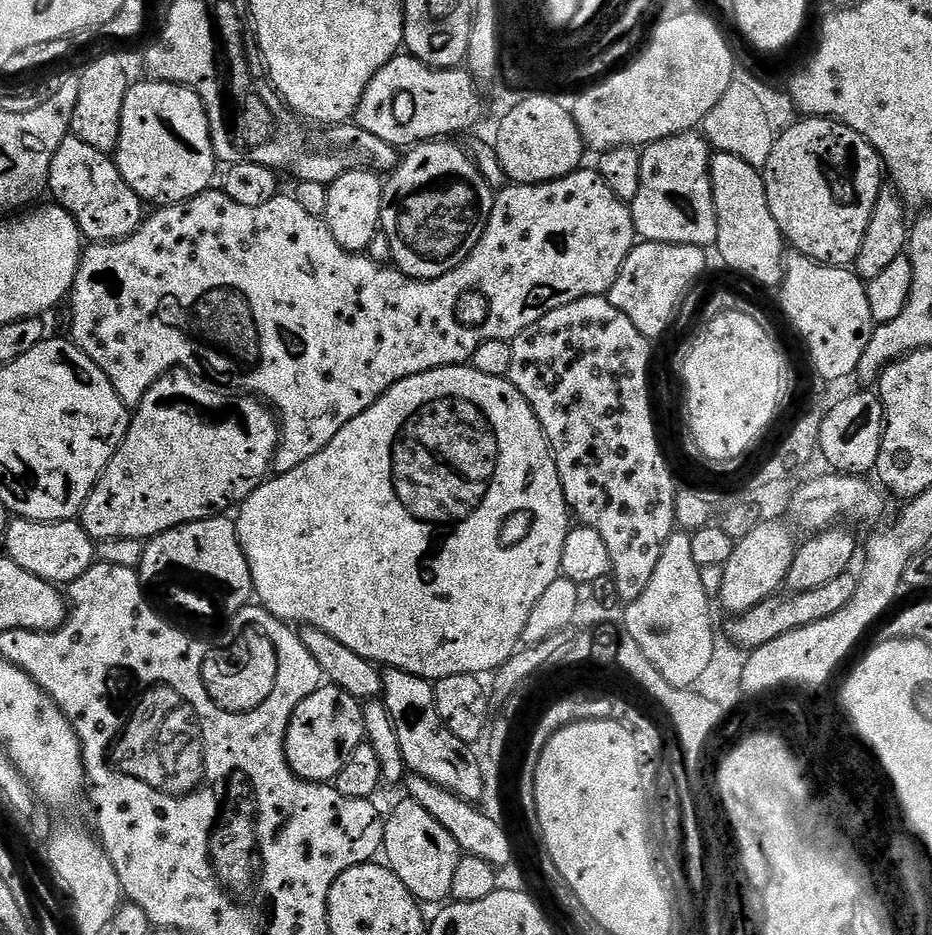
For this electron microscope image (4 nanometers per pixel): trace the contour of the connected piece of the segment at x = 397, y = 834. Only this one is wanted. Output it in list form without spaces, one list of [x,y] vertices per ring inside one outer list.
[[[404,798],[392,813],[387,813],[383,859],[417,901],[425,905],[439,905],[451,897],[454,870],[458,870],[461,855],[458,842],[454,842],[454,838],[450,838],[450,834],[446,834],[446,830],[442,830],[442,826],[438,826],[438,822],[434,822],[434,818],[430,818],[430,814],[426,814],[426,810],[422,810],[422,806],[418,806],[418,802],[411,798]]]

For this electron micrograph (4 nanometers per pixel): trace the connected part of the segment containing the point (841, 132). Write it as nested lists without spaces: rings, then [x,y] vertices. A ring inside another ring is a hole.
[[[822,116],[800,118],[784,133],[781,131],[762,169],[770,214],[774,214],[774,222],[778,222],[785,241],[791,247],[793,244],[799,255],[835,268],[846,268],[856,263],[862,238],[866,238],[866,226],[870,226],[870,214],[874,214],[882,187],[880,172],[882,176],[880,155],[870,142],[866,142],[866,138],[862,138],[862,134],[850,130],[850,126],[842,122]]]

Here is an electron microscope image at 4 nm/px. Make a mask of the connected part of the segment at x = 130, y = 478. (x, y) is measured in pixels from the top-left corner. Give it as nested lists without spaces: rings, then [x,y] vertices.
[[[188,370],[167,372],[165,376],[158,378],[158,382],[154,382],[154,386],[150,386],[150,390],[146,390],[142,402],[131,413],[128,421],[128,433],[122,442],[122,446],[118,446],[114,458],[110,458],[106,470],[100,475],[100,481],[93,486],[91,494],[86,498],[83,508],[80,510],[79,522],[86,530],[86,534],[92,536],[93,541],[139,540],[144,542],[151,537],[162,535],[164,531],[168,531],[180,524],[198,522],[202,519],[219,516],[227,513],[227,508],[233,507],[232,509],[235,509],[243,504],[246,497],[254,494],[254,490],[258,485],[269,479],[274,468],[276,446],[280,441],[280,426],[272,409],[257,397],[247,394],[233,394],[231,391],[221,390],[211,383],[208,383],[209,385],[203,384],[202,381],[195,380],[192,375],[193,373]]]

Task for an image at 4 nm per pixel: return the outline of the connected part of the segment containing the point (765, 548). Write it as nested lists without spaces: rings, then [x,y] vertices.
[[[765,519],[746,538],[736,541],[720,576],[720,604],[728,614],[743,614],[758,606],[763,600],[770,600],[785,587],[785,580],[790,574],[791,563],[797,552],[797,541],[792,541],[787,523],[779,524],[776,520]]]

